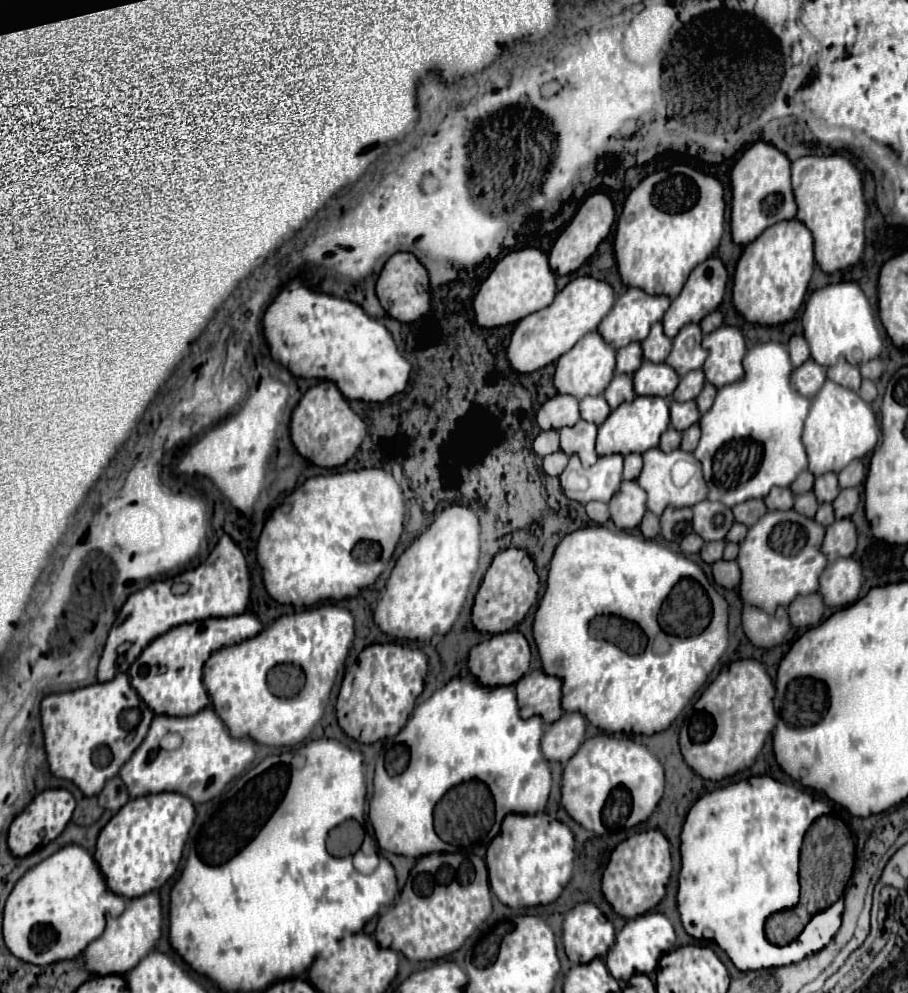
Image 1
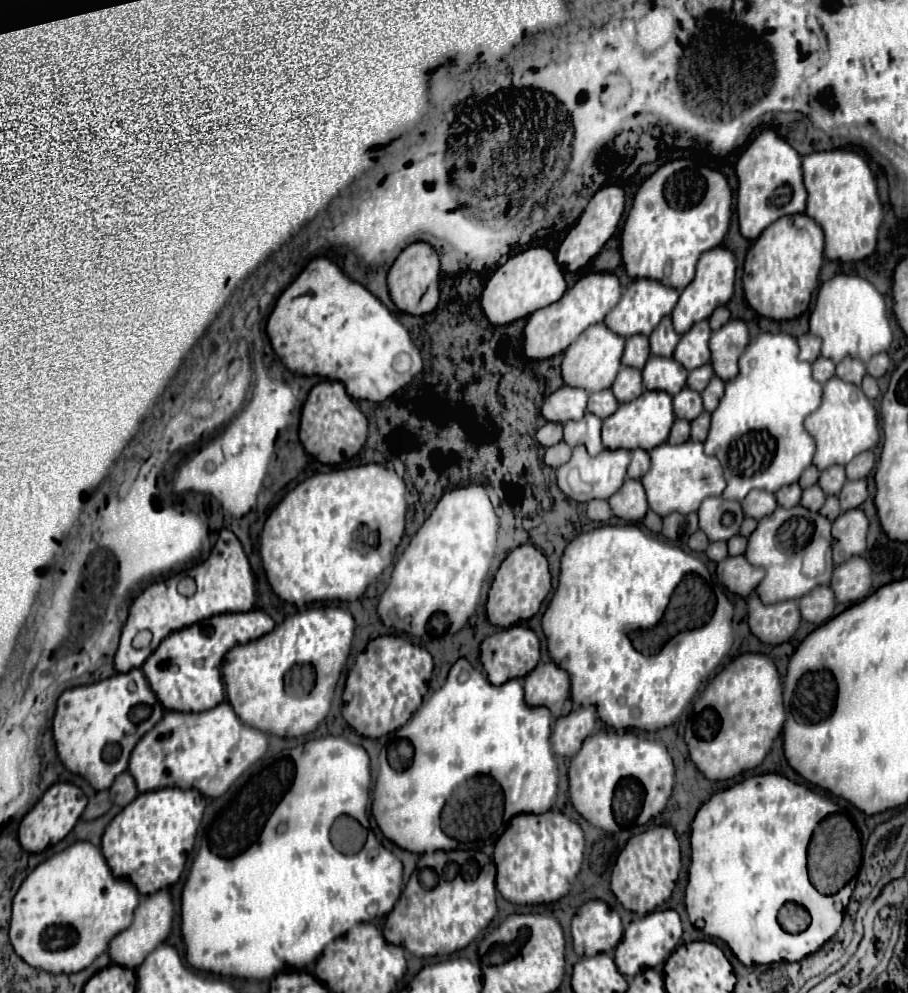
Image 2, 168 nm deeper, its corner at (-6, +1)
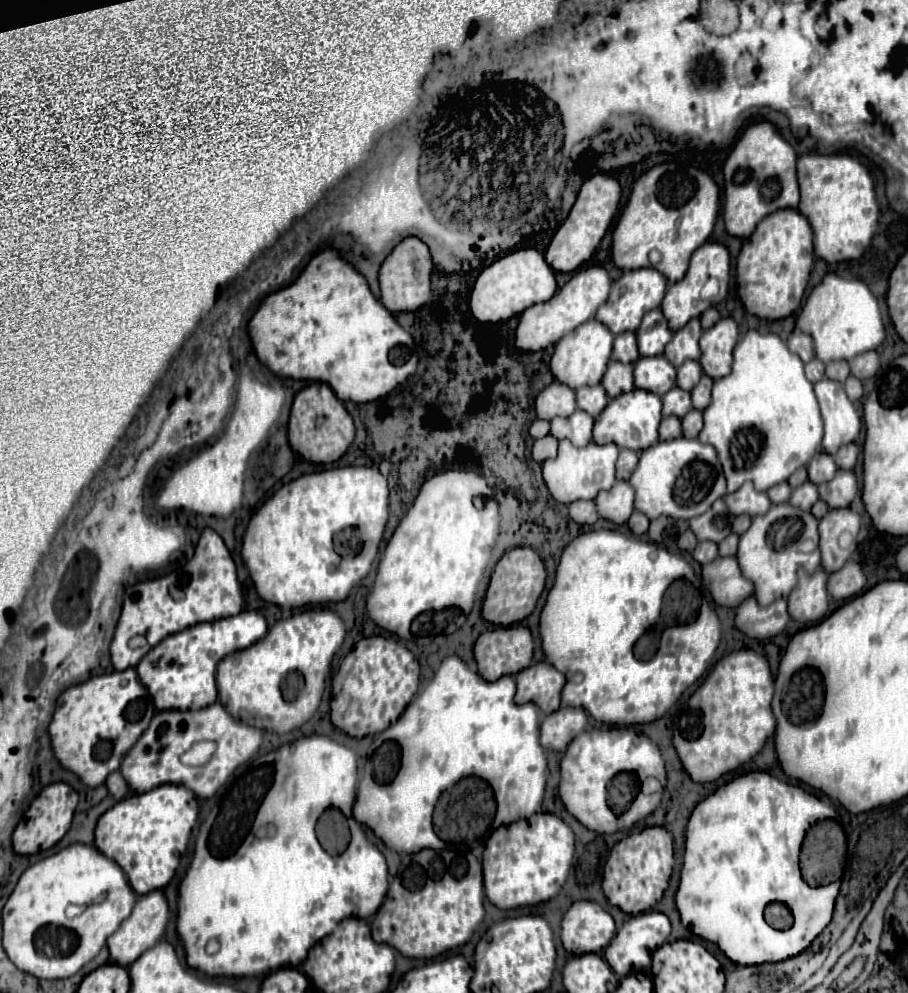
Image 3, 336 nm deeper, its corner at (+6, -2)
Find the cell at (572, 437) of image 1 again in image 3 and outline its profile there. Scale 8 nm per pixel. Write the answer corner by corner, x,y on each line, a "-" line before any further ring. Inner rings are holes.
577,409
571,417
555,417
551,421
551,435
557,439
569,439
573,445
583,447
591,441
593,423
595,419
589,413

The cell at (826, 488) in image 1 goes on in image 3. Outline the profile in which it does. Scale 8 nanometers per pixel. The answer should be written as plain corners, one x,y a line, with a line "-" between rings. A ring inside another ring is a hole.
819,449
815,457
809,461
807,471
809,471
809,481
819,485
819,483
825,483
825,479
833,477
833,471
837,471
837,465
829,453

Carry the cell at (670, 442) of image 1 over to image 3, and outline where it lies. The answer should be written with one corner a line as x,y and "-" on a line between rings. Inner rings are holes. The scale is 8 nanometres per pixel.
663,417
659,427
659,439
677,439
677,437
681,437
681,419

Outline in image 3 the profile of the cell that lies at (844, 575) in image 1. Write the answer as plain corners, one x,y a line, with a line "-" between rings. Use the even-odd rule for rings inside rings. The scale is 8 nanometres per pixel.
849,561
841,571
835,571
829,575
827,589
833,599
851,599
855,597
865,585
865,575
859,563

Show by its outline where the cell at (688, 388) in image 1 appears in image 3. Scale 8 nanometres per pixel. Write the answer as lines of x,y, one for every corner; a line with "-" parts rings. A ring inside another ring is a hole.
685,361
677,369
677,387
685,389
685,391
691,391
699,383
701,375
703,375
703,371
701,371
699,361

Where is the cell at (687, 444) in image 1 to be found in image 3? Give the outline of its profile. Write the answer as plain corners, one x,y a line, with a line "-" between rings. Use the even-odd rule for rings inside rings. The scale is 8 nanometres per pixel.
691,409
689,415
685,415
681,421
683,421
683,437
695,439
703,427
703,413
697,409

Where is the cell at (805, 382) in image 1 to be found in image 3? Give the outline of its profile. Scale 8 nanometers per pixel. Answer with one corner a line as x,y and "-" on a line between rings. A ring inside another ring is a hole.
811,359
809,363
805,363
805,375
811,383
817,383
825,377
825,365
819,359

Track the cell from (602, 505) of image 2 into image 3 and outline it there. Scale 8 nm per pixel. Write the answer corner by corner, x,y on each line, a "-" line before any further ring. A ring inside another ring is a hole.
575,501
569,505
569,517
575,523
589,523
593,525
597,521
597,511
595,511
595,503
593,501

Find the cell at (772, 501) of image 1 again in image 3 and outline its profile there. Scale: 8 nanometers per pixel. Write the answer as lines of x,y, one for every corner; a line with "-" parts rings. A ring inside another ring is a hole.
783,481
783,483
779,483
779,485
773,485
773,487
767,491
767,495
769,495
771,503
785,503
785,501
789,499
789,495
791,495
791,487
789,487
787,481

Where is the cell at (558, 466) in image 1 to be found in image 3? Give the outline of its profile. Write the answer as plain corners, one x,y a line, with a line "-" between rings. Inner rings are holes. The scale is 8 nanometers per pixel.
545,435
541,439
535,441
533,445
533,459
543,463
545,459
553,459
553,455
557,455
557,439
553,435

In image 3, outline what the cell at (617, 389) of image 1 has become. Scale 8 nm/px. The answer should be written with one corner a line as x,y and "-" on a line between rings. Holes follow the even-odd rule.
611,359
607,365
607,373
601,379
601,385
605,387
607,395
613,399
617,395
623,395
625,391
633,391
633,363
621,363

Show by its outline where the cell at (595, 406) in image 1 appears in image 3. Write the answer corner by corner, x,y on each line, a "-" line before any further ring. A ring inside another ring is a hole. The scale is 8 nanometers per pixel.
585,385
577,389
577,407
587,411
593,417
597,417
607,403
609,403
609,397
601,385
593,385
593,387

